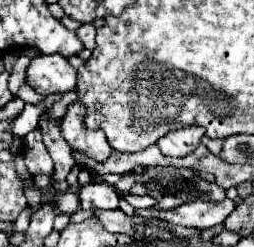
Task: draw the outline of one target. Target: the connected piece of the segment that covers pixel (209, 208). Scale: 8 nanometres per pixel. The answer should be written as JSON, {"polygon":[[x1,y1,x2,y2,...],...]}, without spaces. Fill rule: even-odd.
{"polygon":[[225,198,223,202,211,202,211,200,195,200,189,204,183,204,179,208,173,210,165,210,171,212,169,216,175,220,167,220,167,218,159,218,177,226,187,226,187,228,213,228,217,224,221,224,233,210,237,208,237,204,229,198],[179,214,179,216,177,216]]}

